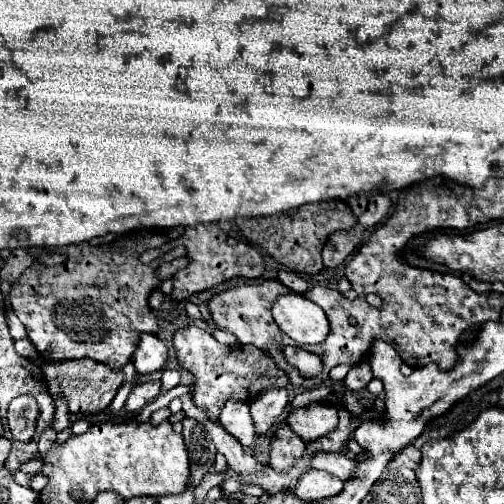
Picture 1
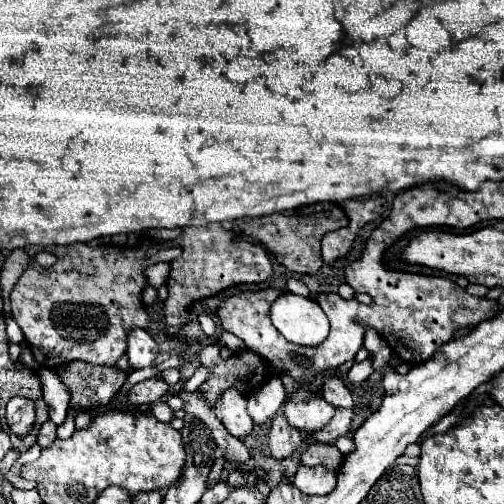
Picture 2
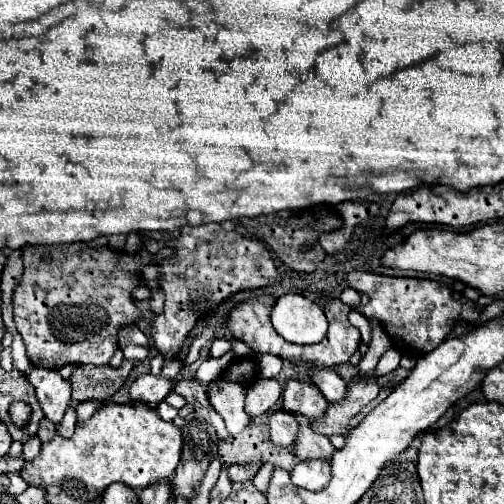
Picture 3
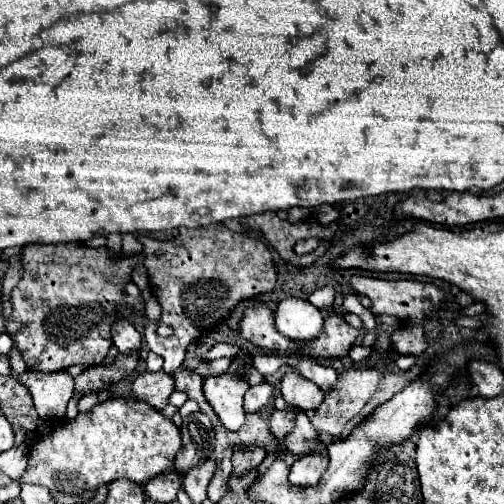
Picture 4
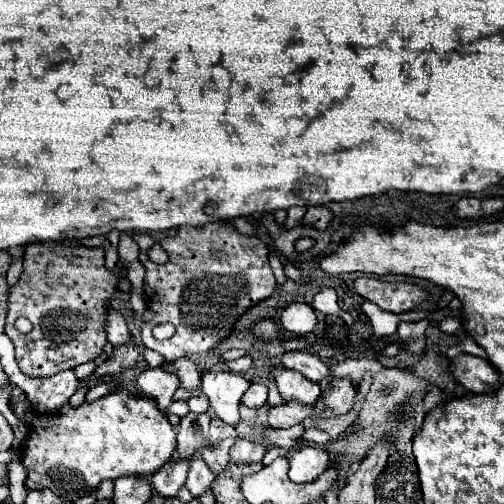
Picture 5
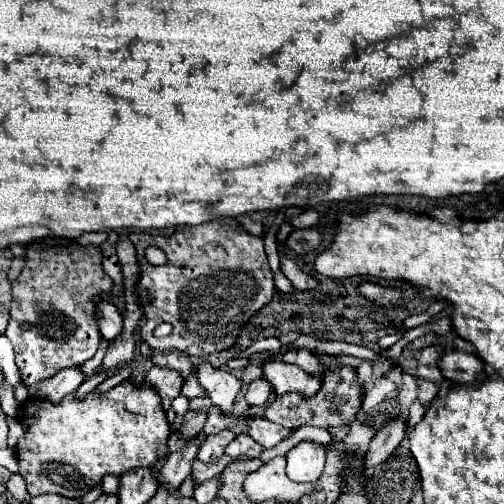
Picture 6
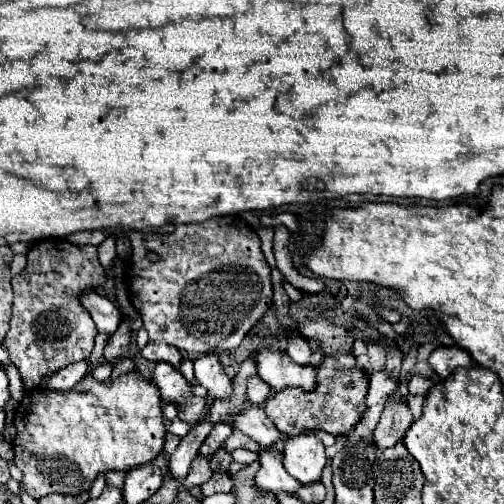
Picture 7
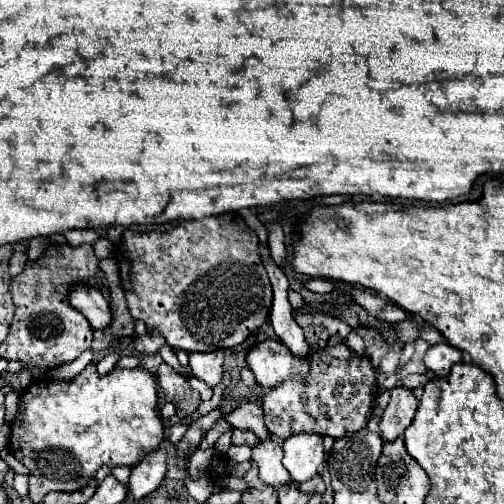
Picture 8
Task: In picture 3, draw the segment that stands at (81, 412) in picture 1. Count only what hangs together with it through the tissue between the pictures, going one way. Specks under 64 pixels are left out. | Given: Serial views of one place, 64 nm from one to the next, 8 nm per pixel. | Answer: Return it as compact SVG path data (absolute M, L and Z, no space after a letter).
M124 360L120 368L112 368L108 364L76 366L74 374L68 378L72 386L72 402L106 402L126 382L132 368L134 364L128 360Z

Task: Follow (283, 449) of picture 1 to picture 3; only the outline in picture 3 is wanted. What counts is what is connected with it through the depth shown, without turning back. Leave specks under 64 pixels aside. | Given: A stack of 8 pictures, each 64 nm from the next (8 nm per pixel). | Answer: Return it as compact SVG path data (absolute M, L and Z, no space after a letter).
M276 410L270 416L270 440L274 446L280 448L288 448L294 446L298 436L298 422L294 420L292 414L284 412L284 410Z

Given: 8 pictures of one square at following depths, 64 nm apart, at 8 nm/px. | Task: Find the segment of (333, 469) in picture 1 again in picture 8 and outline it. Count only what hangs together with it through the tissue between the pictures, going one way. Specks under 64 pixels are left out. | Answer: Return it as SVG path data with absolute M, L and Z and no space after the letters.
M256 402L240 404L236 410L232 410L232 412L226 416L226 420L230 422L232 428L252 430L258 440L268 440L268 438L272 438L272 434L268 434L268 428L266 428L266 424L264 424L264 410L262 410L260 404L256 404Z

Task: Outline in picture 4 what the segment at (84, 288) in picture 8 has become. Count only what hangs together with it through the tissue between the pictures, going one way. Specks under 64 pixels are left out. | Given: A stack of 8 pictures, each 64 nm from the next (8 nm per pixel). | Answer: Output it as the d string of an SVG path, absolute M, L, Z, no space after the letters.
M120 320L120 322L114 324L112 340L114 340L114 346L122 354L140 352L142 350L142 336L140 336L140 332L128 320Z

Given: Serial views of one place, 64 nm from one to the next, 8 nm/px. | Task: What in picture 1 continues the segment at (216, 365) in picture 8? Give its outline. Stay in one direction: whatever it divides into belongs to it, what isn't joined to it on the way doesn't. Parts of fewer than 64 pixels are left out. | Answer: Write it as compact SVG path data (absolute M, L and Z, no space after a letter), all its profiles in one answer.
M228 400L228 404L222 408L220 414L220 424L246 448L254 448L256 444L256 432L254 432L254 422L248 412L248 404Z

